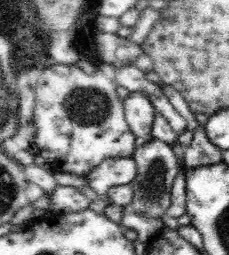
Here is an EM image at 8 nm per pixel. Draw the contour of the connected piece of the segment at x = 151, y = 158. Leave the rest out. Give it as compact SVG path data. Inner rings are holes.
M149 137L143 146L136 148L133 153L134 162L136 162L136 179L130 183L133 189L133 196L129 209L136 213L141 213L146 217L162 220L170 203L172 203L172 183L179 172L179 164L172 146L159 139Z

